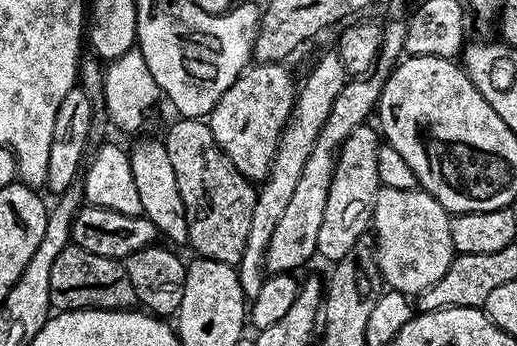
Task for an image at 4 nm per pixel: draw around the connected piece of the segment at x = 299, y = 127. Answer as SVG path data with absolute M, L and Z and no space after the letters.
M332 50L322 55L310 74L307 76L304 86L299 87L296 102L292 107L292 116L284 126L280 134L279 144L276 146L275 156L272 158L272 166L269 175L259 187L254 213L251 216L250 231L246 238L246 248L243 249L242 260L237 266L239 272L239 283L245 297L251 298L258 294L264 279L264 256L265 250L270 244L270 239L274 234L275 225L279 223L279 218L283 215L283 210L287 207L295 185L302 174L302 167L306 164L306 159L310 156L310 150L314 146L318 132L325 124L330 109L334 106L334 101L338 98L338 93L348 81L348 73L340 60L339 53Z

